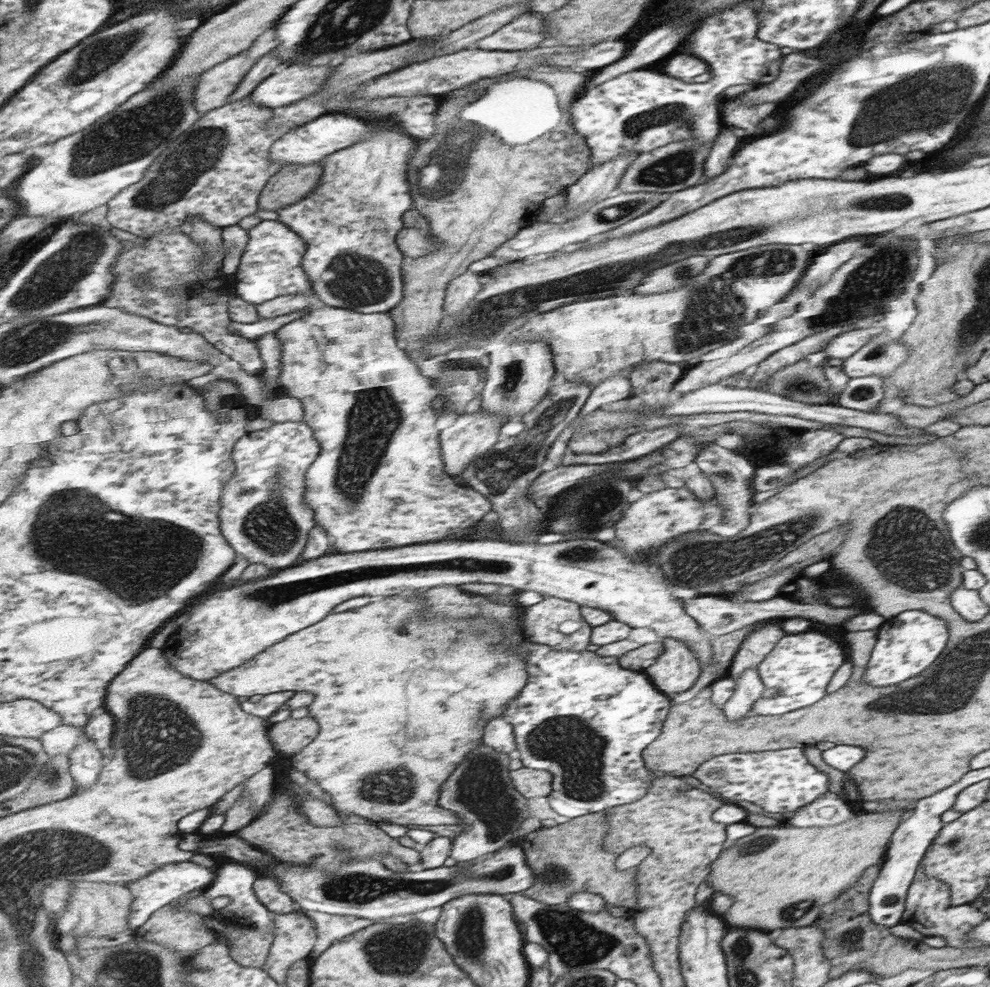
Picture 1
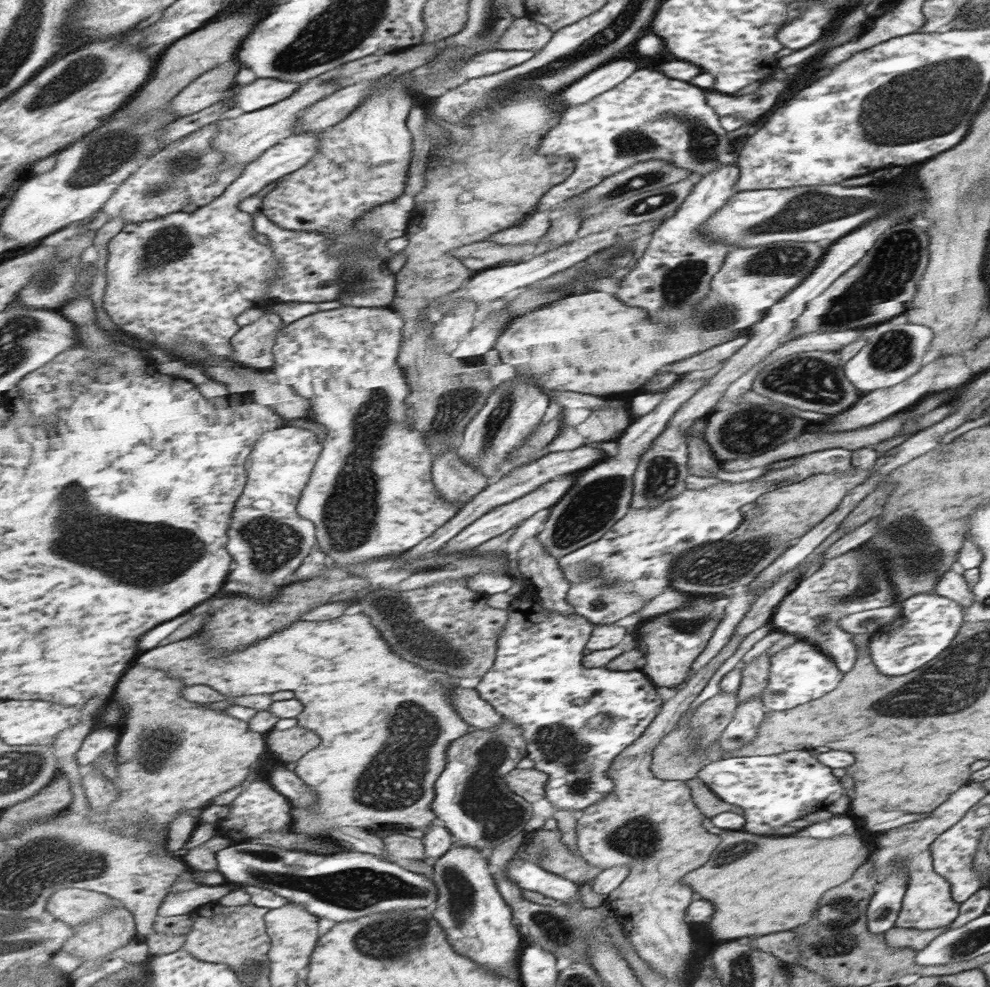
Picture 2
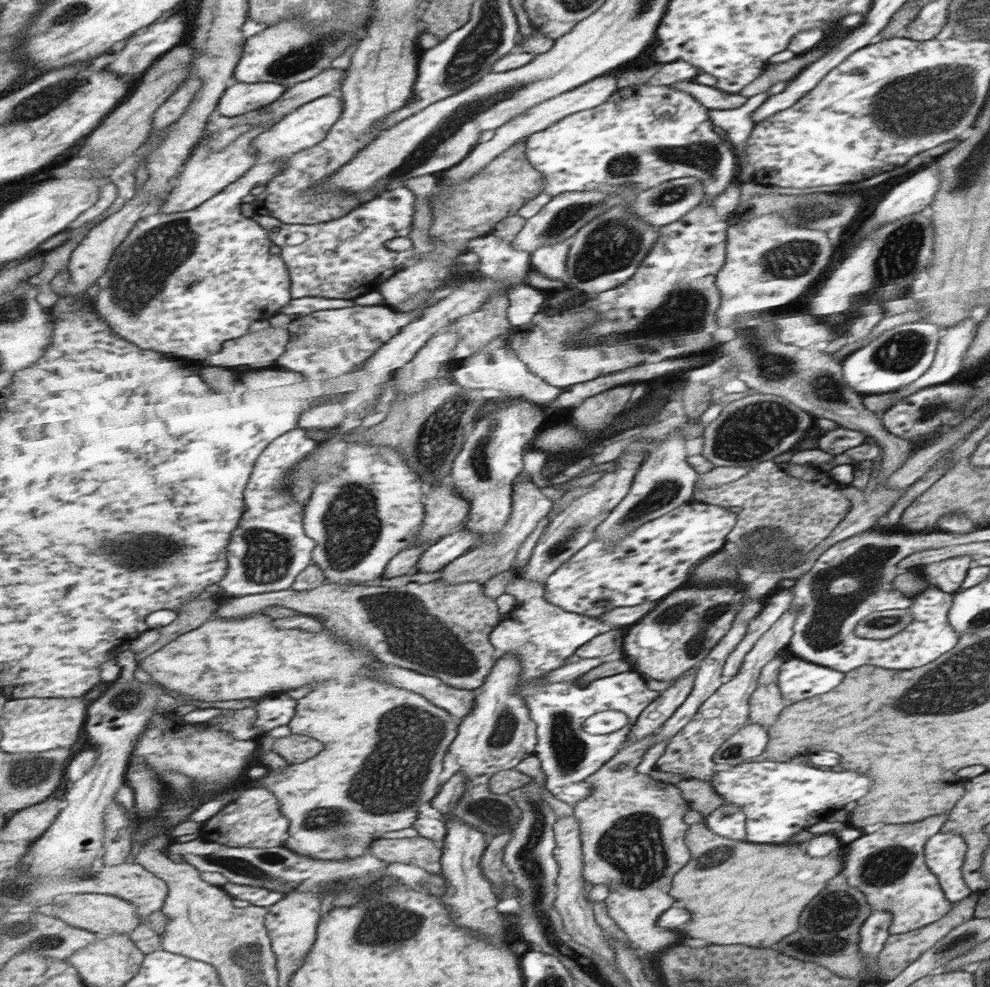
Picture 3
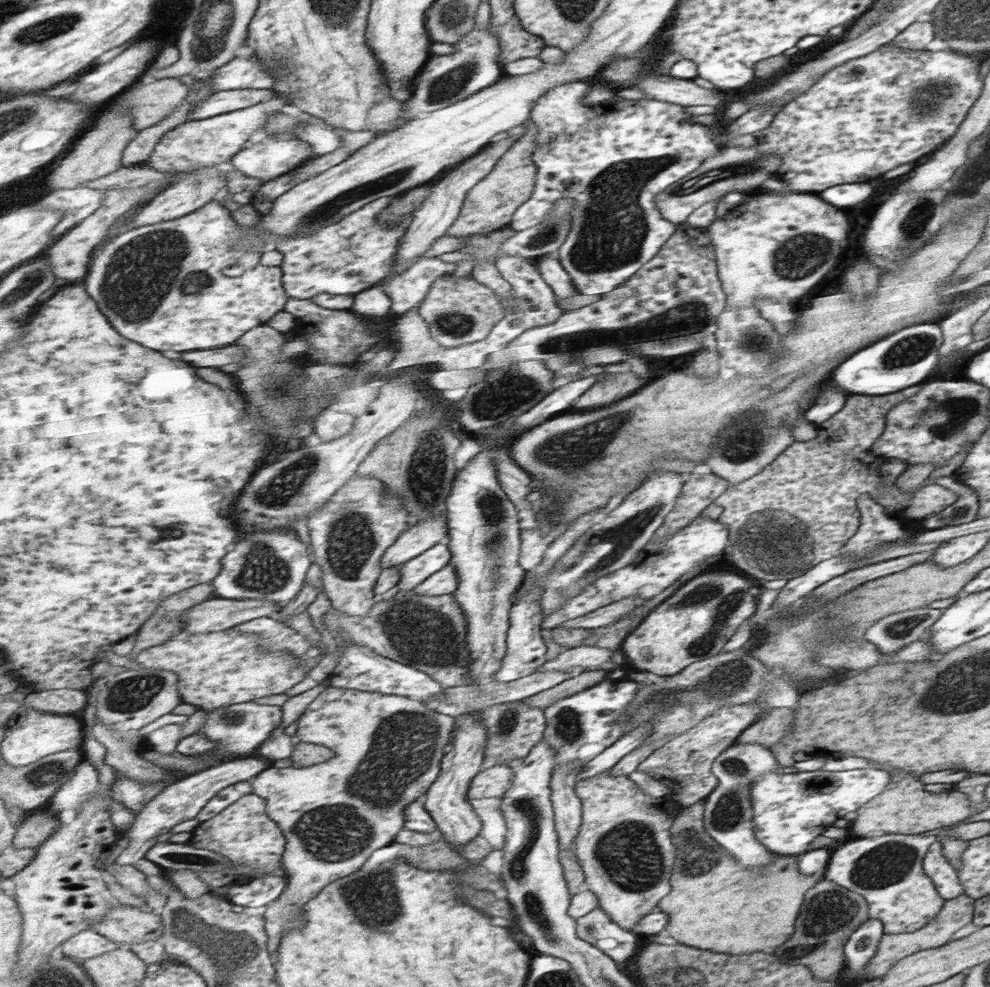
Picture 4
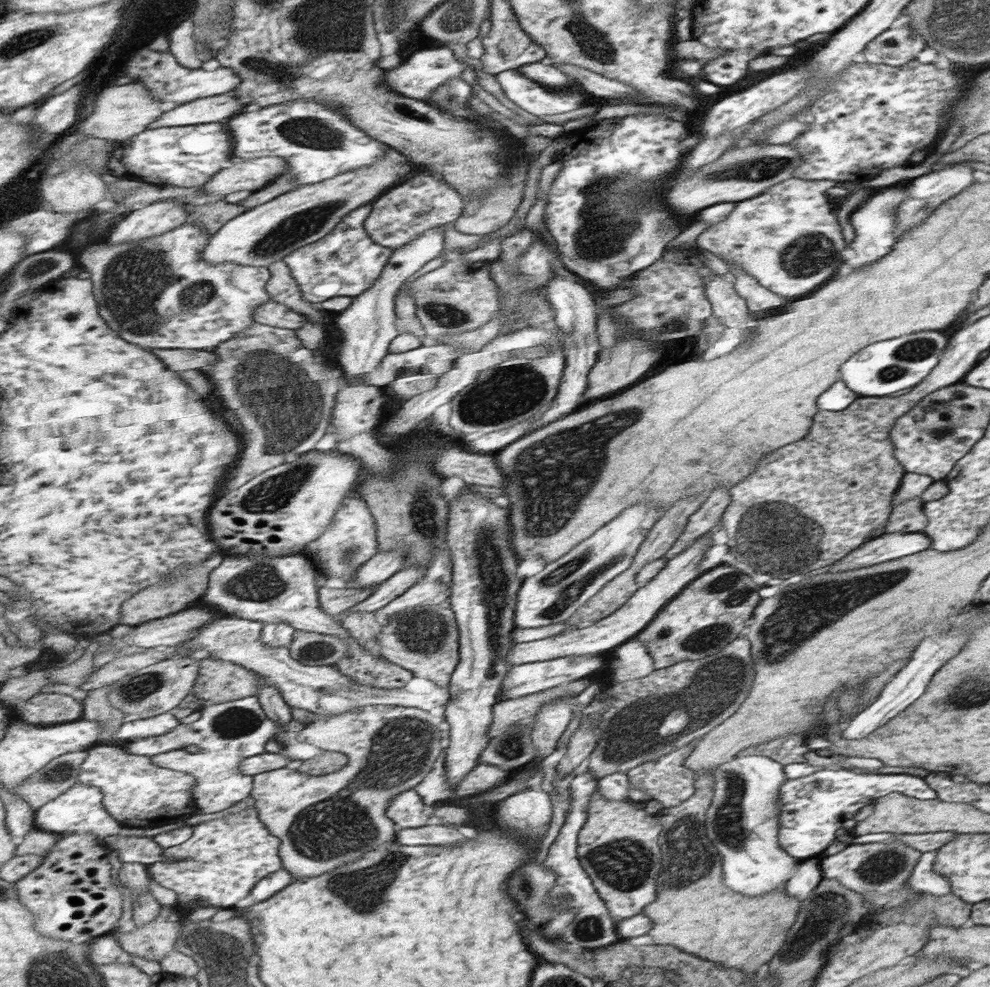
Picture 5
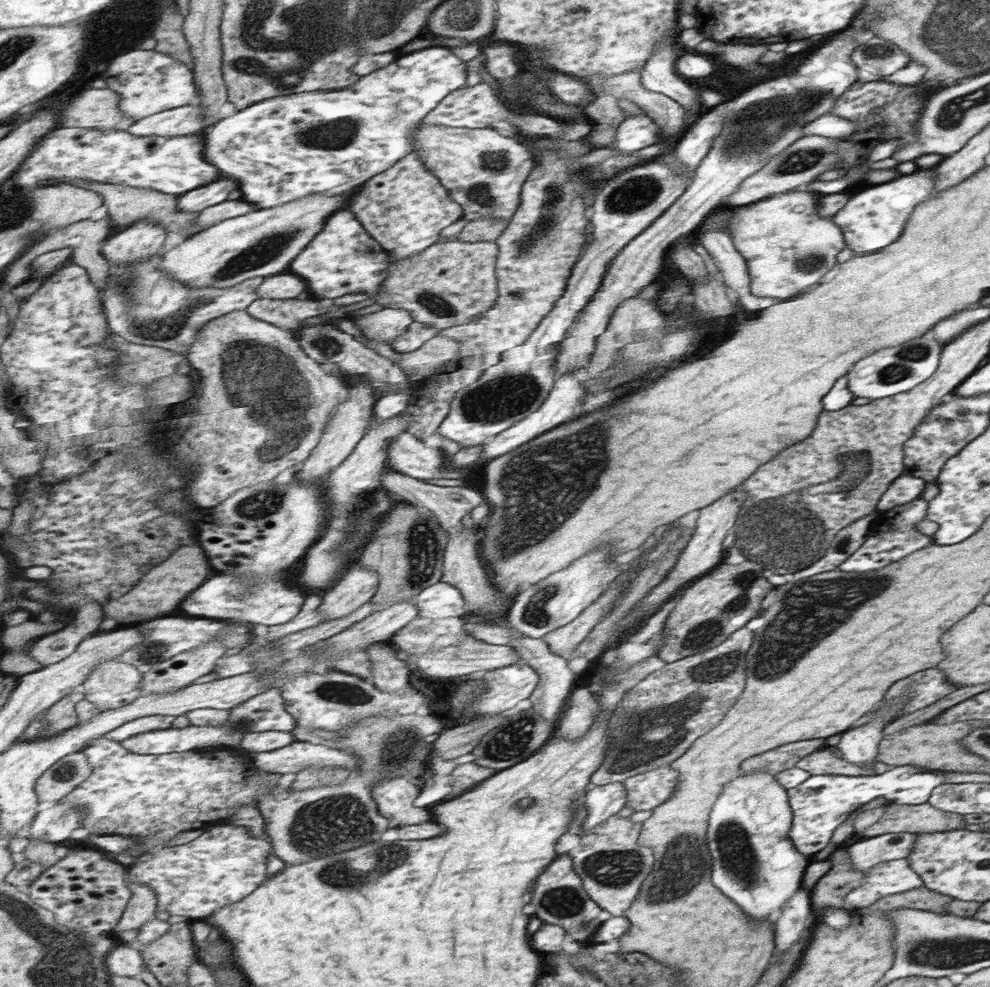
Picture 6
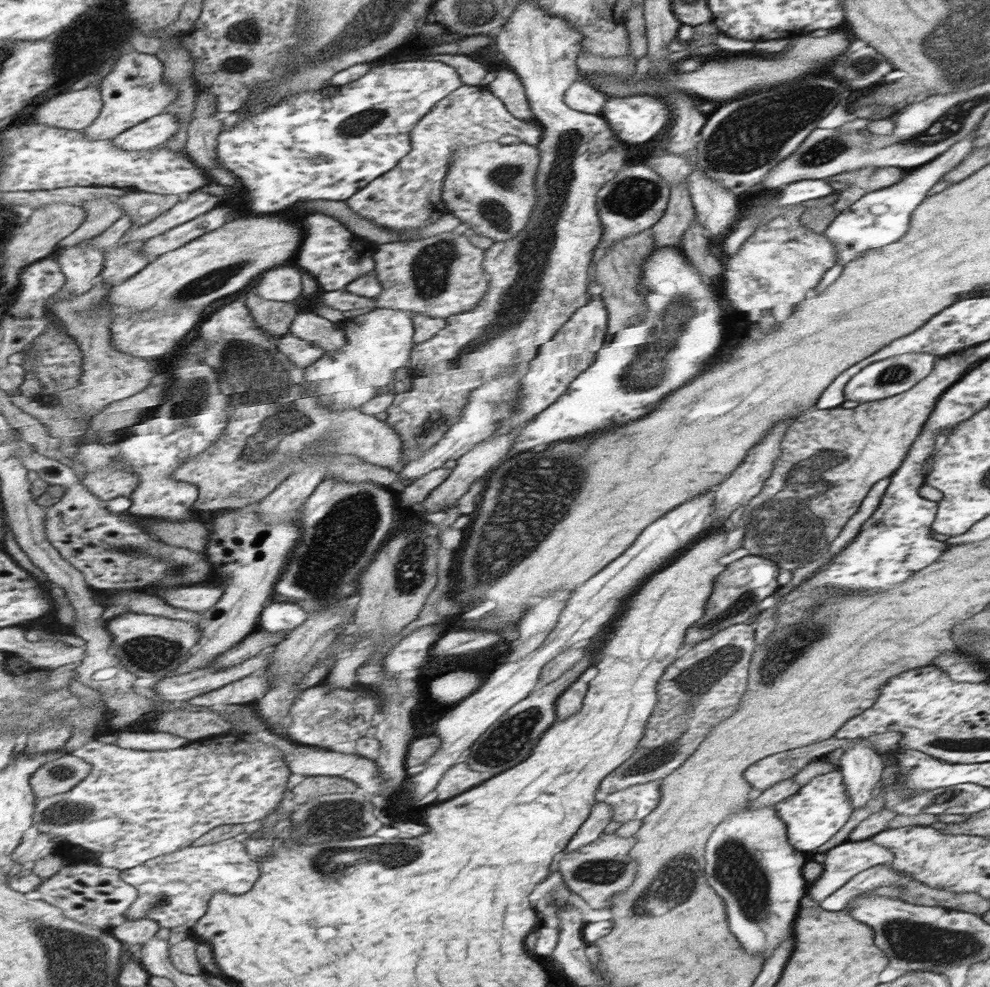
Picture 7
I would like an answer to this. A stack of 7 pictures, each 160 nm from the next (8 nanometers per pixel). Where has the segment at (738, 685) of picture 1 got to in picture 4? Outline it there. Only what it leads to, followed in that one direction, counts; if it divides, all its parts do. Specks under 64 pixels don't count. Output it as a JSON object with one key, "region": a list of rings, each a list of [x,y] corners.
{"region":[[[733,742],[720,752],[711,763],[710,771],[718,778],[717,786],[703,799],[704,830],[717,844],[721,844],[729,854],[743,866],[763,866],[769,862],[771,852],[767,852],[754,837],[752,826],[751,798],[748,788],[755,777],[765,773],[785,773],[788,769],[776,764],[771,751],[759,743]]]}

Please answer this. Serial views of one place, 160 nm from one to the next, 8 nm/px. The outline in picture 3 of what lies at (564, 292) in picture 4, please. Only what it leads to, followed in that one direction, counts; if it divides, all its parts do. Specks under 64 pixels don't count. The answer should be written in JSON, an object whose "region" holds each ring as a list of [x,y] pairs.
{"region":[[[571,240],[547,244],[532,254],[532,266],[549,279],[558,279],[568,268],[569,245]]]}

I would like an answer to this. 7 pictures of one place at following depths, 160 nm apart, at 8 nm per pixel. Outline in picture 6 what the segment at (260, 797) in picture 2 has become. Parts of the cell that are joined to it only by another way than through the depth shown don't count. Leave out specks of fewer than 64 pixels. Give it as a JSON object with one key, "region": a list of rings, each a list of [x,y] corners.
{"region":[[[224,823],[209,828],[201,835],[201,838],[189,842],[187,846],[165,847],[139,856],[135,864],[128,867],[127,878],[131,883],[145,883],[153,886],[157,894],[159,912],[184,916],[189,922],[207,920],[215,911],[244,901],[247,896],[260,888],[268,878],[268,860],[272,850],[274,850],[272,841],[252,835],[249,827]]]}

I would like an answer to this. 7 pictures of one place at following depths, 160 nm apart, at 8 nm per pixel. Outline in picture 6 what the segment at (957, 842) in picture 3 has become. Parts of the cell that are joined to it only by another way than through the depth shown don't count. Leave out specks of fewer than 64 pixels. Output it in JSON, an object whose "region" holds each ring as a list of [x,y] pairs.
{"region":[[[907,859],[885,861],[863,872],[862,882],[845,894],[841,908],[853,912],[873,905],[877,899],[922,885],[920,876],[910,867]]]}

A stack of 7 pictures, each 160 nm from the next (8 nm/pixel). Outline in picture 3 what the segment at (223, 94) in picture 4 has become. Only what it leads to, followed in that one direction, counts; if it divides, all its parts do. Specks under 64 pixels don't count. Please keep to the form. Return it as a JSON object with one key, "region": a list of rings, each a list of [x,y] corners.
{"region":[[[234,82],[221,98],[216,116],[235,117],[260,110],[280,100],[287,89],[277,82],[257,82],[257,84]]]}

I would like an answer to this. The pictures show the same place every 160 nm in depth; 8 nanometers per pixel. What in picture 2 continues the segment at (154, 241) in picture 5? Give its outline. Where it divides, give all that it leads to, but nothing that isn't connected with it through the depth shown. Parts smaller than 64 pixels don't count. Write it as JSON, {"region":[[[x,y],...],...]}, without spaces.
{"region":[[[295,133],[294,135],[287,137],[281,143],[267,149],[258,159],[247,164],[242,175],[233,182],[231,186],[228,186],[228,189],[219,198],[216,198],[216,200],[207,206],[201,206],[192,212],[183,210],[181,212],[168,214],[167,216],[154,218],[153,220],[147,220],[145,222],[125,224],[121,232],[117,233],[107,245],[107,290],[105,290],[105,295],[103,296],[103,300],[105,300],[105,306],[103,307],[107,310],[107,312],[109,312],[109,316],[113,318],[113,322],[121,326],[121,331],[131,332],[131,334],[135,334],[137,338],[143,338],[143,340],[149,340],[149,342],[155,342],[155,344],[167,344],[167,346],[177,344],[177,342],[182,343],[185,338],[187,338],[187,341],[197,340],[197,342],[203,344],[204,349],[210,355],[224,357],[233,356],[235,347],[232,345],[232,338],[242,329],[240,323],[237,322],[237,317],[239,317],[240,314],[243,314],[248,308],[267,308],[275,304],[275,301],[271,299],[271,296],[267,296],[266,292],[268,291],[268,286],[272,285],[272,282],[276,279],[276,264],[278,263],[270,245],[263,245],[261,242],[257,242],[257,240],[255,240],[255,236],[251,233],[256,231],[254,215],[242,213],[238,209],[239,202],[258,193],[260,190],[263,190],[263,188],[265,188],[265,186],[269,186],[271,182],[279,181],[288,174],[291,174],[292,172],[301,169],[306,164],[309,164],[309,162],[313,160],[313,157],[320,152],[320,135],[321,133]]]}

